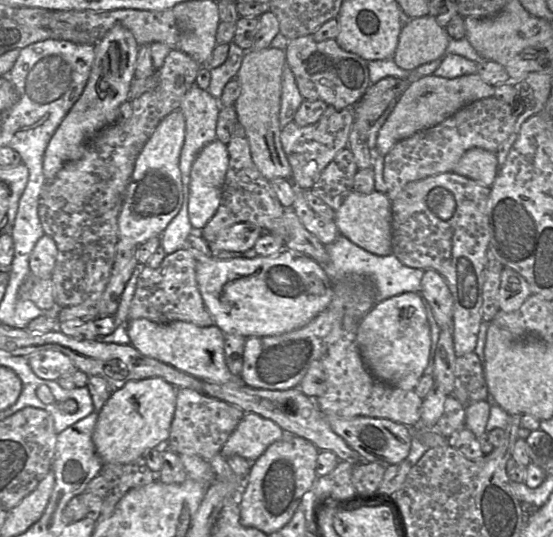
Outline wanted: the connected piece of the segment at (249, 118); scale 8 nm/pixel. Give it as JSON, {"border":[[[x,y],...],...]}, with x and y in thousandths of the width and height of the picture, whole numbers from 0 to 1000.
{"border":[[[492,86],[468,95],[445,95],[425,143],[436,168],[421,196],[429,223],[443,240],[459,305],[486,337],[497,331],[523,333],[528,330],[528,315],[506,259],[505,209],[515,112],[515,95]]]}

